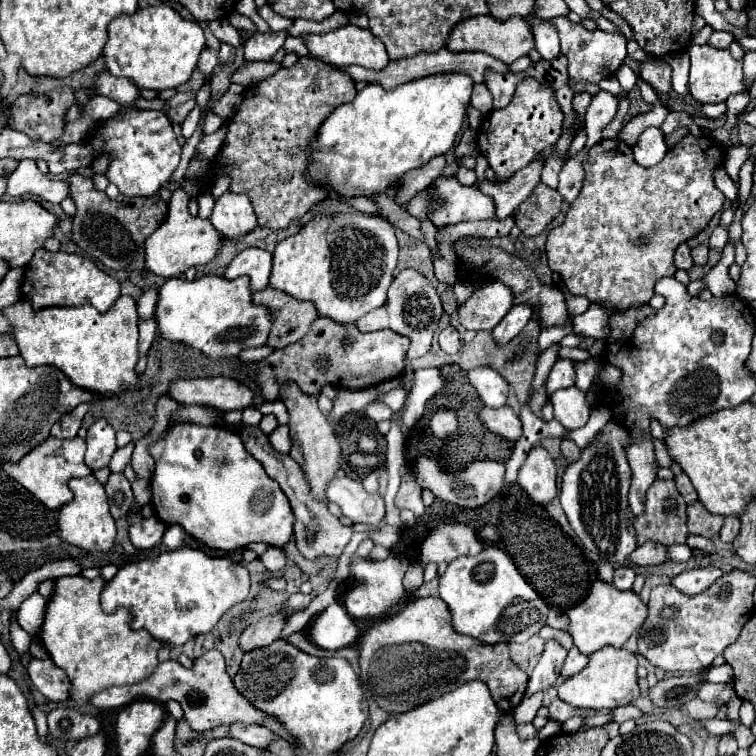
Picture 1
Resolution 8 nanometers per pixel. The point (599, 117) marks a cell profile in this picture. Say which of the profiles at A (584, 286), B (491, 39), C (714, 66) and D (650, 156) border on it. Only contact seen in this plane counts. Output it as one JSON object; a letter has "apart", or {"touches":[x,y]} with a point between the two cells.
{"A":{"touches":[594,144]},"B":"apart","C":"apart","D":"apart"}

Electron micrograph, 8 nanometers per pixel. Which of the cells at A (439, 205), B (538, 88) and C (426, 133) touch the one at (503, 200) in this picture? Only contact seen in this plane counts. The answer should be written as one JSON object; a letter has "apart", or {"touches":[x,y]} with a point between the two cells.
{"A":{"touches":[489,196]},"B":{"touches":[514,174]},"C":"apart"}

